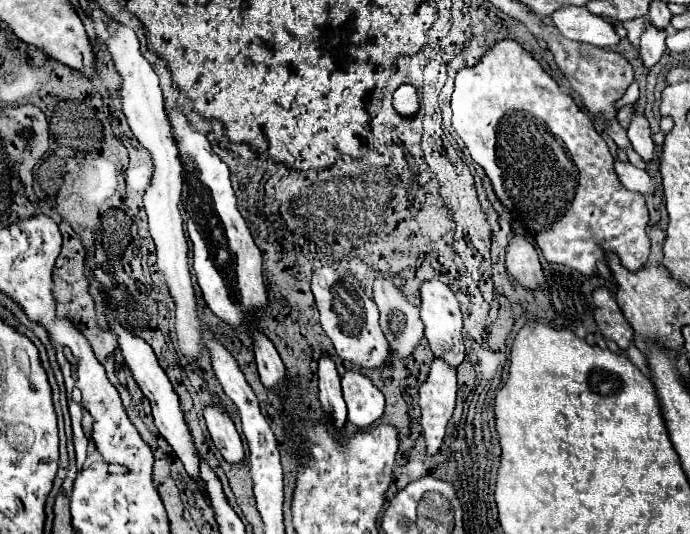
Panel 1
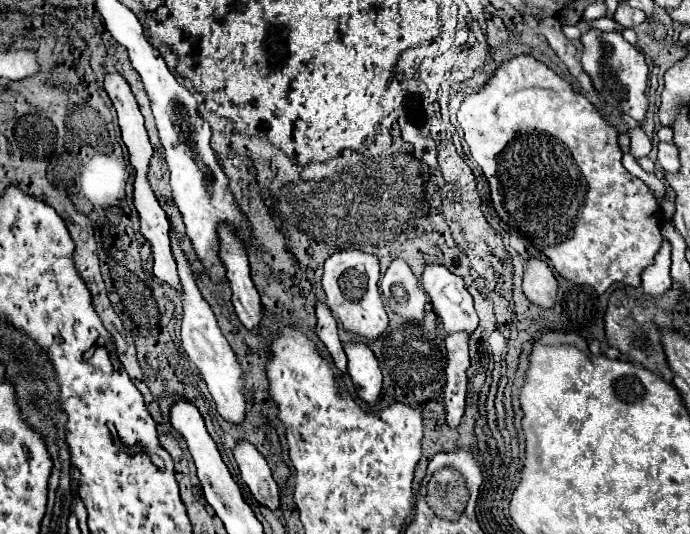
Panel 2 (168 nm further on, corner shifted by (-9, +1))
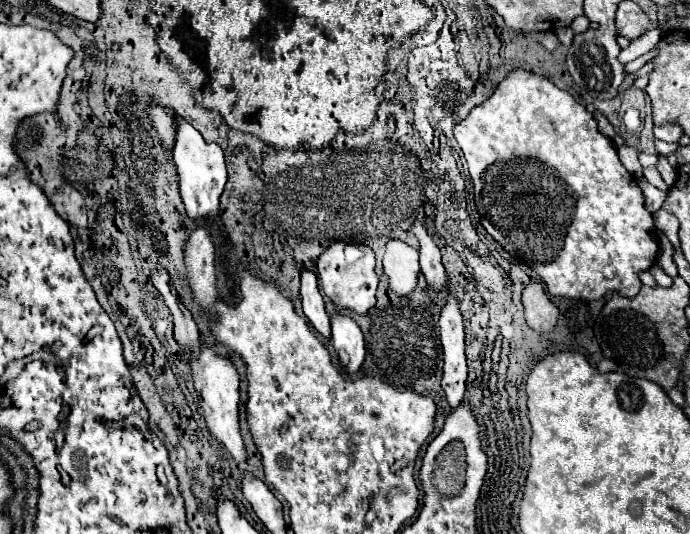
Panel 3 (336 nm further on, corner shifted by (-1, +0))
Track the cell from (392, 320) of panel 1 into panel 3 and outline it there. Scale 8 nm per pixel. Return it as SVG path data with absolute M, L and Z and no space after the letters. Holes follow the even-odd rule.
M390 240L384 252L384 274L388 278L388 288L396 296L412 294L420 274L418 252L400 240Z

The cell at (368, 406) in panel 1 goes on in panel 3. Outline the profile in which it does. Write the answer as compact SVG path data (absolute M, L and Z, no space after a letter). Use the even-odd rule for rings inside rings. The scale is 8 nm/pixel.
M332 316L332 346L346 374L354 376L360 372L366 358L366 348L364 336L352 318Z

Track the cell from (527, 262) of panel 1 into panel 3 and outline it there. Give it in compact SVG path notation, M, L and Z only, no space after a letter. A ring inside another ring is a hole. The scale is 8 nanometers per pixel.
M532 280L522 290L522 304L526 310L526 322L536 332L550 332L558 320L558 308L548 298L546 290L538 280Z

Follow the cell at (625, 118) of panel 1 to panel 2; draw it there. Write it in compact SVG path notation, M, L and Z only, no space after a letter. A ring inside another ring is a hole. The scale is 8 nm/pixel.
M640 127L634 129L634 131L630 131L630 149L632 149L632 153L634 153L636 159L646 157L650 153L650 149L652 149L650 139L644 135L644 131Z

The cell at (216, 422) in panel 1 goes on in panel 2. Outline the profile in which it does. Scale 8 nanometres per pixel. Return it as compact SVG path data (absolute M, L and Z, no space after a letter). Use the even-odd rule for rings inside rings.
M238 441L234 447L234 457L240 467L242 481L248 485L254 499L272 511L280 509L280 487L258 449L248 441Z

